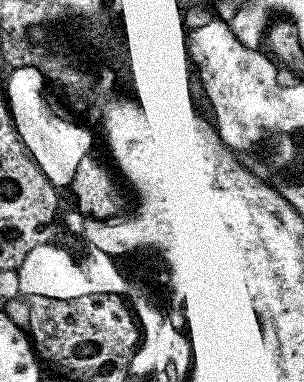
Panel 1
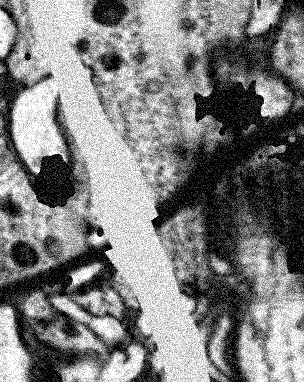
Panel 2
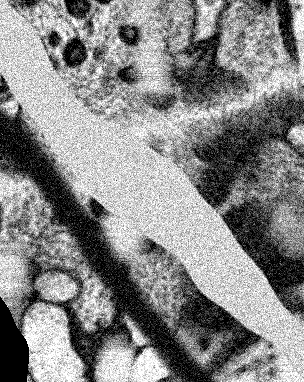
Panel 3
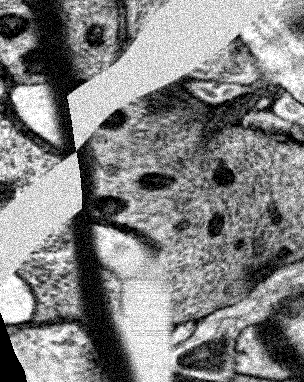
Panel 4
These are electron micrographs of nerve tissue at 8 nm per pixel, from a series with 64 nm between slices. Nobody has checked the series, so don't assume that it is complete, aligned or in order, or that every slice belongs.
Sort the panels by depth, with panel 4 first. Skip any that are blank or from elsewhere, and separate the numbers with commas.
4, 3, 2, 1

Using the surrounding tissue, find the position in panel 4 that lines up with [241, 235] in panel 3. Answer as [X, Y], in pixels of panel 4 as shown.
[229, 240]

